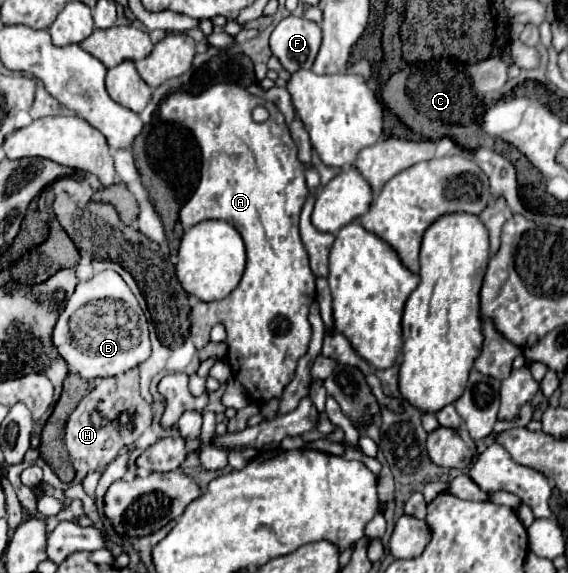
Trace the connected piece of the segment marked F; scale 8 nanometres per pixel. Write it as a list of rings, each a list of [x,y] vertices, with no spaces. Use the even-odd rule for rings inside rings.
[[[304,17],[282,19],[270,35],[270,49],[286,71],[310,69],[322,43],[322,29]]]

